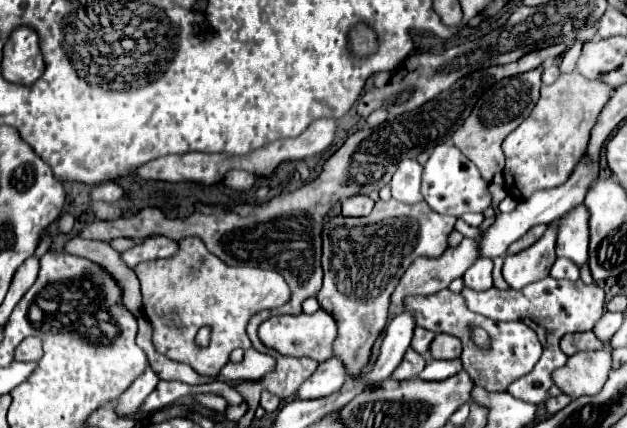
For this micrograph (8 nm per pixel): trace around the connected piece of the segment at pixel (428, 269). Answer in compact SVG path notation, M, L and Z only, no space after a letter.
M463 239L457 247L447 247L445 255L439 255L437 259L415 259L413 267L409 267L409 271L405 271L405 275L401 277L401 283L395 287L393 295L391 295L391 303L397 307L397 311L401 309L405 297L411 295L431 295L437 293L445 287L449 287L449 283L457 277L463 277L463 273L471 267L471 263L477 259L477 241L475 239Z

